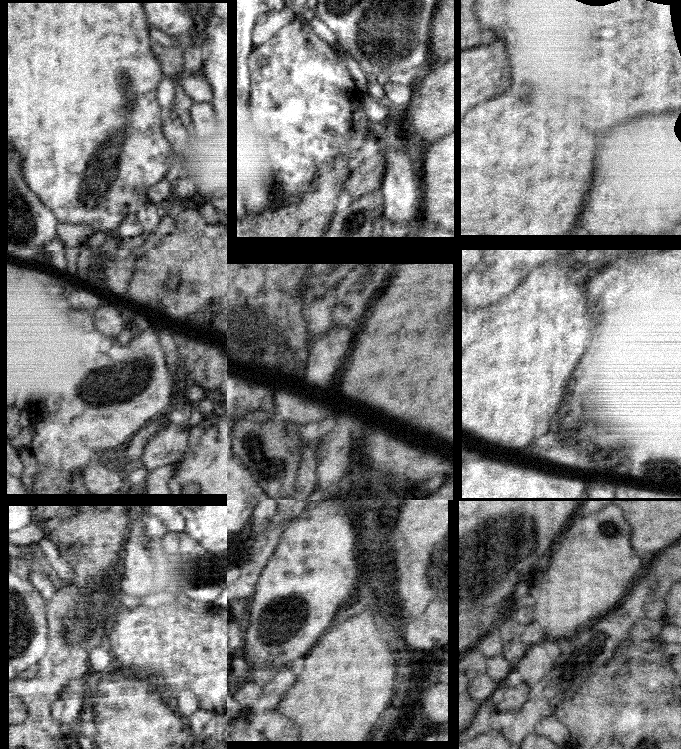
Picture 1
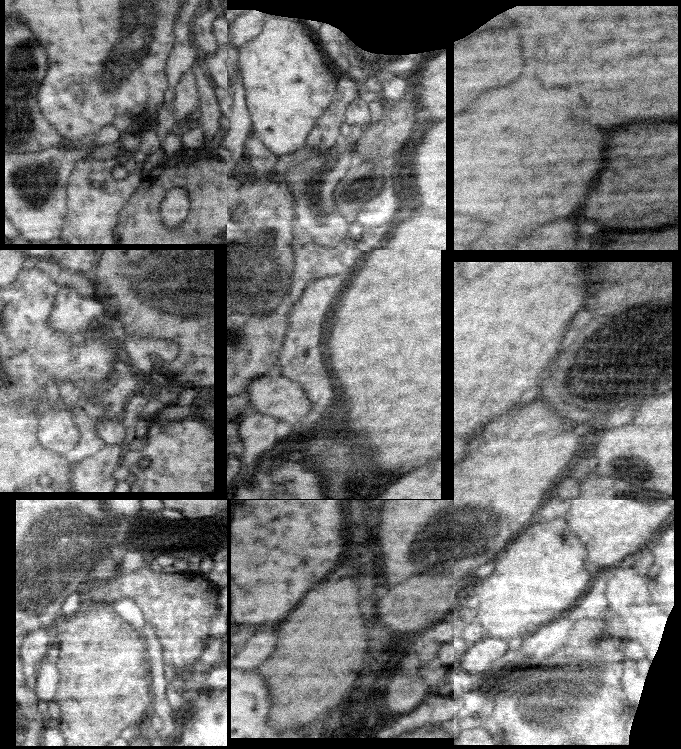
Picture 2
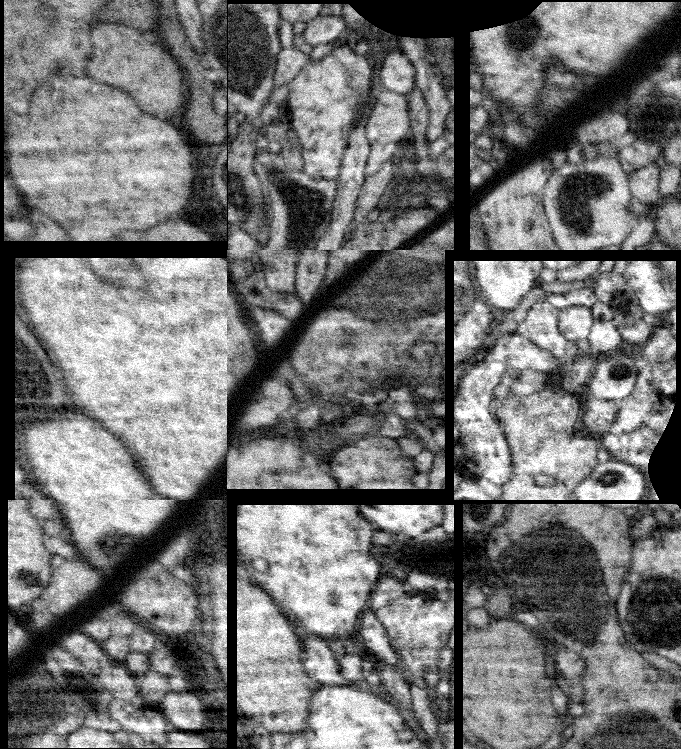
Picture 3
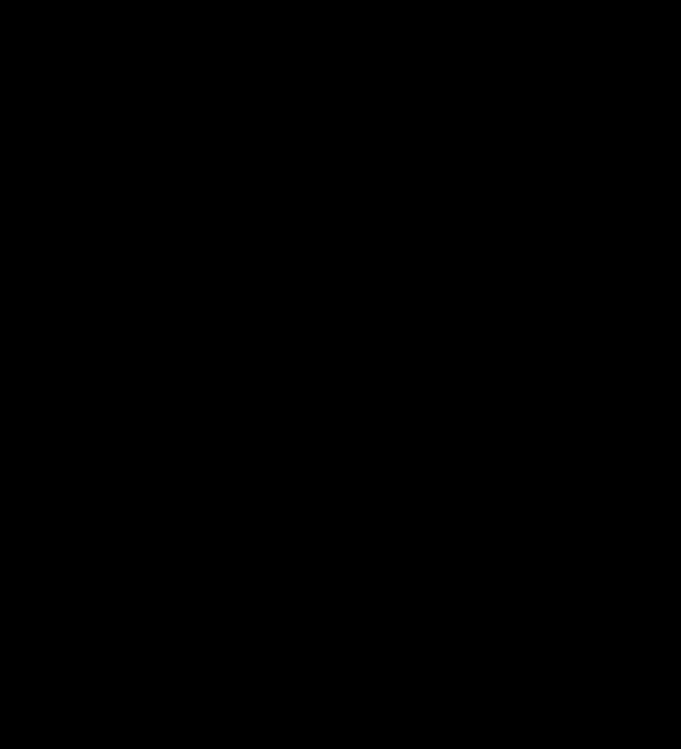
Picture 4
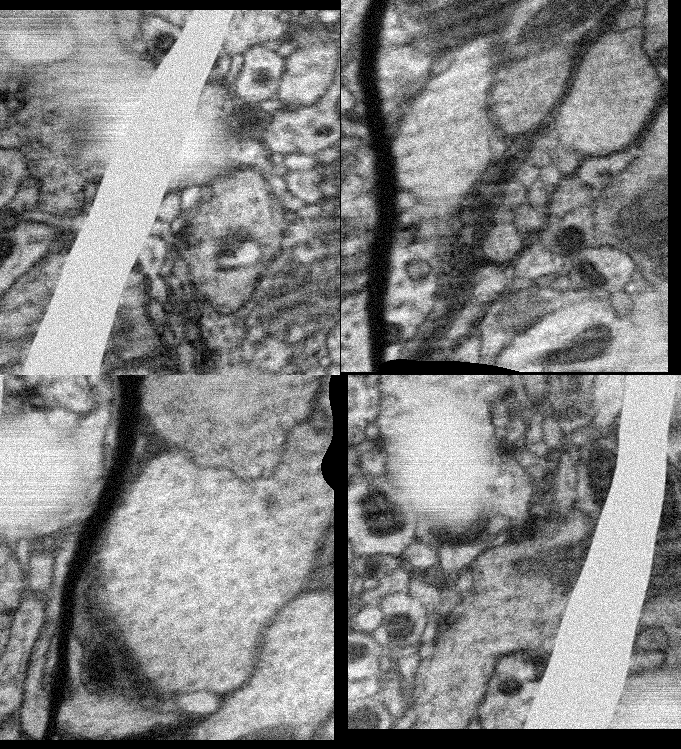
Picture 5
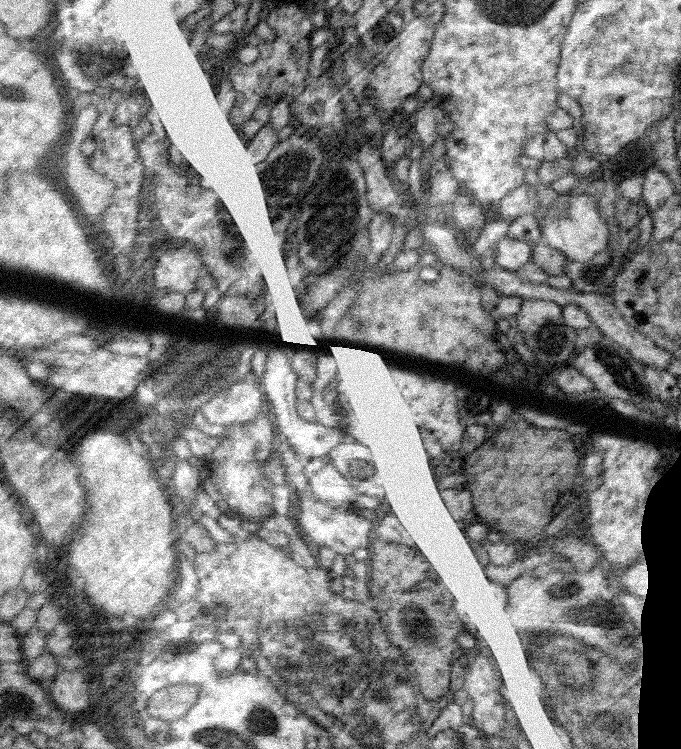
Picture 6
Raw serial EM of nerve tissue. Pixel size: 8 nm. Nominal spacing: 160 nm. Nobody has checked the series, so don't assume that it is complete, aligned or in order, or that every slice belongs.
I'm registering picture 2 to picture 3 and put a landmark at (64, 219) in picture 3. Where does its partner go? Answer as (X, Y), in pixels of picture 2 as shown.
(558, 204)

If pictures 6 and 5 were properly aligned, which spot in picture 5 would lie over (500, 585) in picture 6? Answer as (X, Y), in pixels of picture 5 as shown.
(179, 217)

